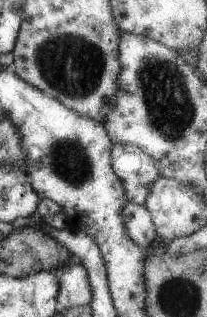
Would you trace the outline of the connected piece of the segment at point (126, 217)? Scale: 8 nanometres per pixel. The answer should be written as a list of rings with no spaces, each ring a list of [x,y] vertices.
[[[132,202],[125,203],[122,210],[123,222],[128,237],[144,249],[151,247],[151,242],[156,237],[155,225],[151,213],[144,205]]]

